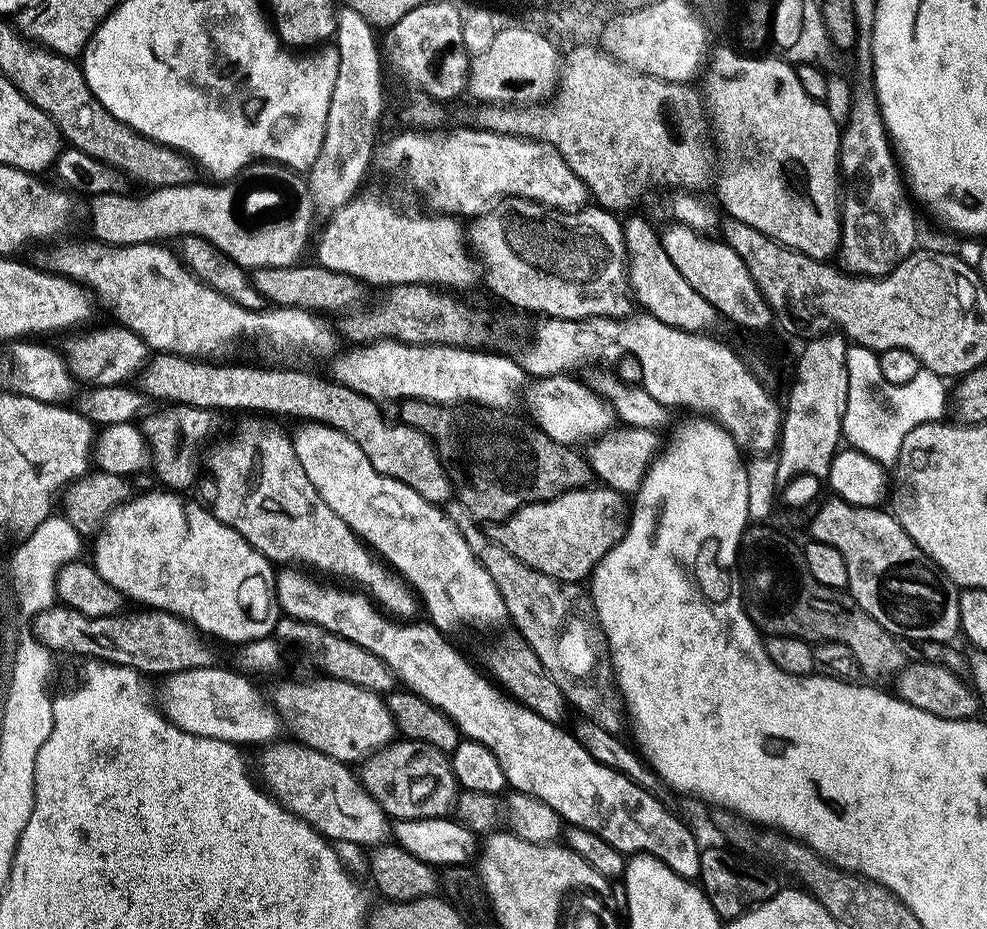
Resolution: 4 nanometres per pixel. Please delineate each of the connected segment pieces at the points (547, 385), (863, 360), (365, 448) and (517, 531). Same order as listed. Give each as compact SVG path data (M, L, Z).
M557 374L537 379L532 388L532 412L538 428L554 442L580 446L583 440L595 441L613 430L617 423L616 413L598 393L592 391L583 379L571 380L571 375Z
M849 345L847 350L848 394L843 417L842 432L845 441L855 450L873 458L886 468L893 467L900 456L901 444L906 432L919 425L933 423L946 404L930 400L928 390L939 384L939 377L928 369L921 369L919 376L902 384L890 383L881 372L879 355L871 348Z
M171 352L153 355L138 373L139 391L153 401L160 400L156 402L189 404L191 408L209 410L242 408L246 411L244 412L246 414L271 414L273 417L304 416L300 418L305 421L328 424L352 438L362 448L363 453L366 454L378 473L397 479L398 482L404 482L432 504L440 506L453 499L452 478L448 475L444 461L436 452L436 445L432 443L432 439L424 432L420 432L417 428L412 428L408 424L399 423L395 419L392 419L393 421L387 420L380 413L381 405L370 397L363 396L361 392L356 392L353 388L348 388L335 379L323 380L320 376L311 376L310 373L299 372L296 368L255 368L252 364L207 364L208 362L204 358L174 356Z
M585 486L575 488L573 492L562 494L553 500L543 500L541 504L523 504L522 507L513 514L507 516L505 520L499 521L495 525L496 529L491 529L490 534L499 544L506 546L518 562L538 570L555 580L565 580L571 584L579 584L587 581L592 572L622 542L622 538L628 532L628 521L630 519L630 504L627 499L614 489L605 486Z

